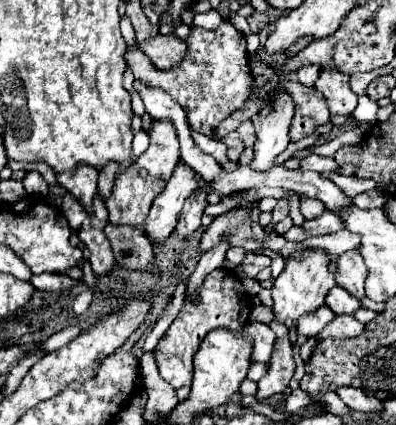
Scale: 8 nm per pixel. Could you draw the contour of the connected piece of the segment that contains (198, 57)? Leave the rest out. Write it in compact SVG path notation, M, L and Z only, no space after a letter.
M226 19L214 31L206 31L202 27L192 25L190 35L184 39L184 43L186 55L182 63L168 71L158 71L142 53L136 51L136 45L130 47L124 57L126 63L132 67L134 79L144 81L148 87L160 87L166 93L170 93L172 99L180 103L186 111L188 123L194 131L204 133L210 139L218 139L216 129L220 121L230 117L236 109L240 109L240 105L248 99L254 87L244 35L236 31L234 25Z

